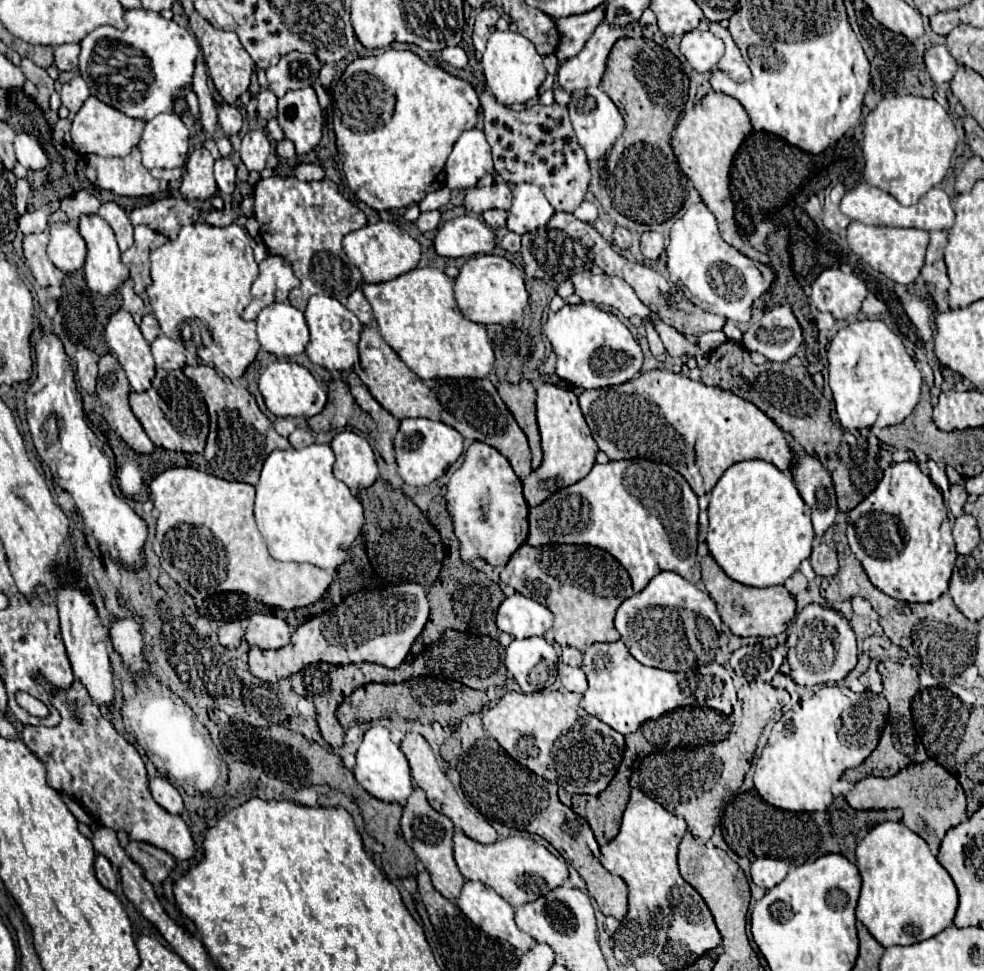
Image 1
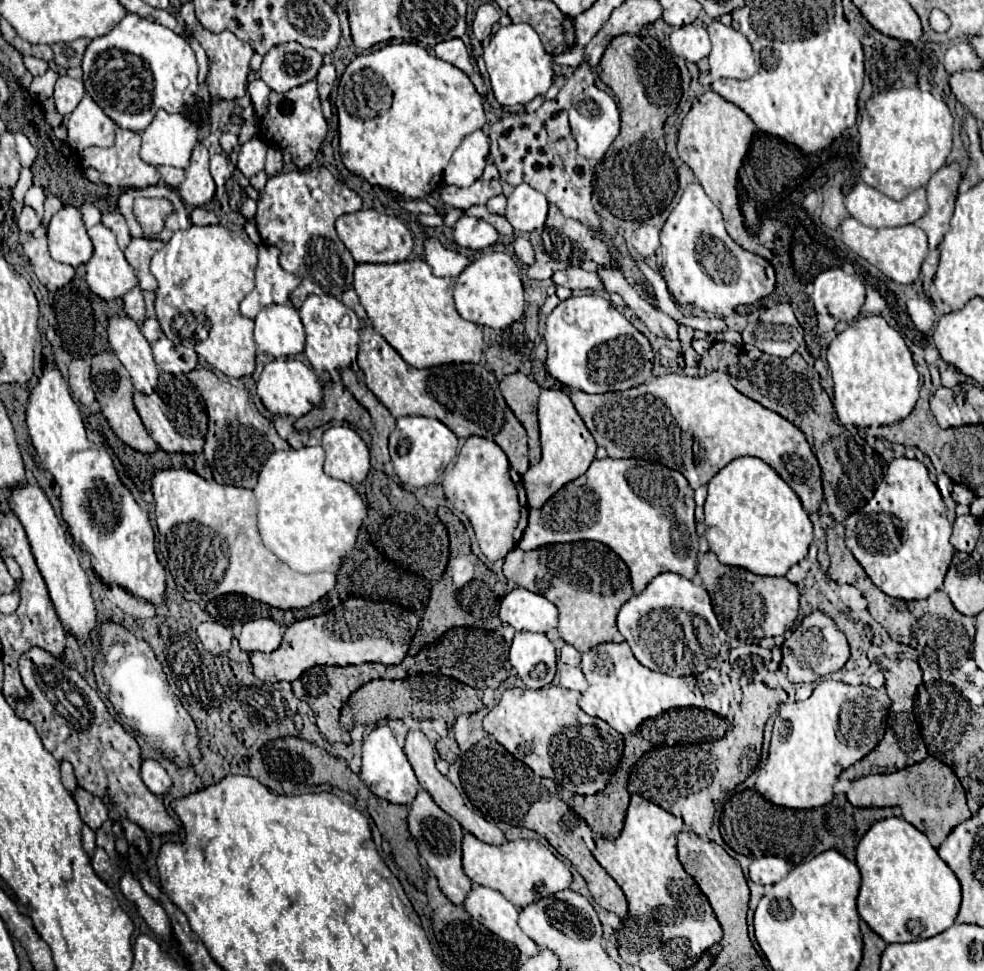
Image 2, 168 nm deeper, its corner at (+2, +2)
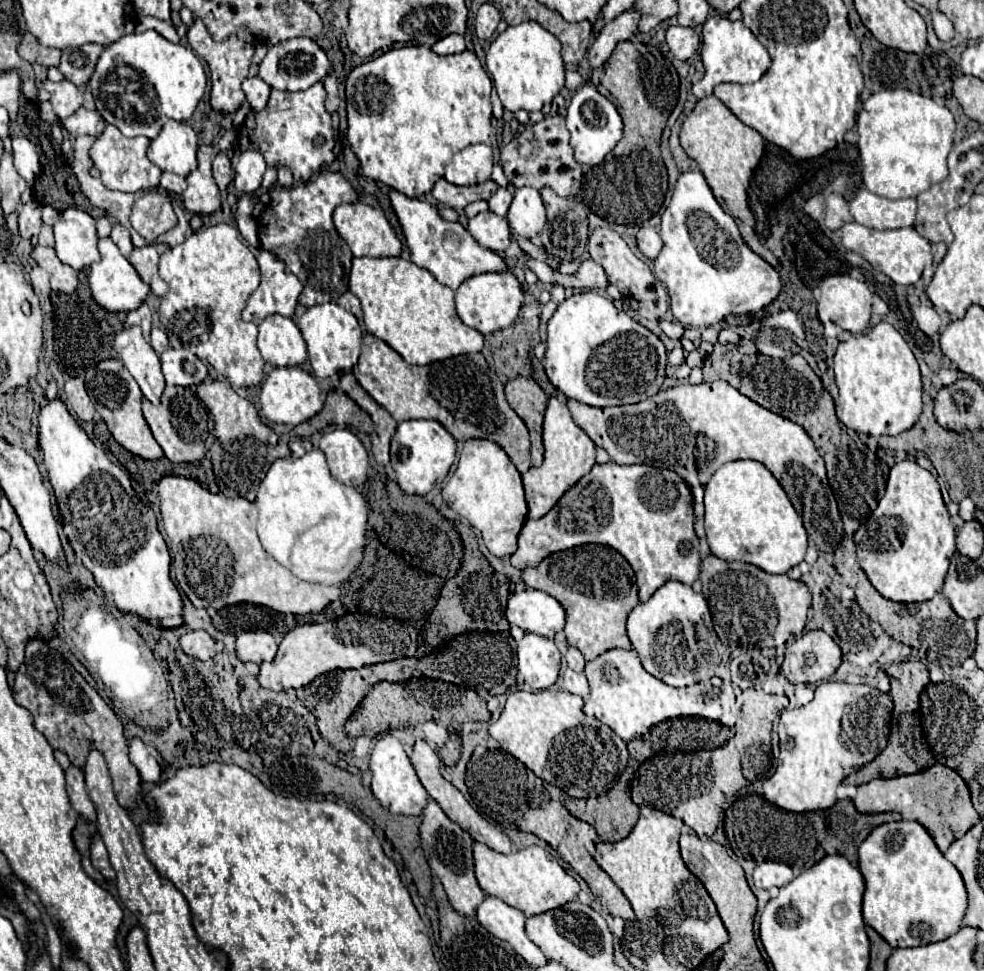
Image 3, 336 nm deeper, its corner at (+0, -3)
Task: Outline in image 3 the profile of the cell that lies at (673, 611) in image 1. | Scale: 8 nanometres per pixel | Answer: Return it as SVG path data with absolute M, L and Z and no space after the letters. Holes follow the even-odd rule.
M667 581L649 601L629 613L627 635L645 671L671 687L689 687L711 679L721 661L723 645L713 629L705 597L679 581Z

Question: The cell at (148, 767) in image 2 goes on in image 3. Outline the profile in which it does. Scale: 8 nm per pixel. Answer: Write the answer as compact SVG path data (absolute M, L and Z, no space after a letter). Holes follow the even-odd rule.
M131 739L129 741L129 757L131 757L131 763L139 769L139 775L143 781L147 781L151 785L157 785L161 781L165 763L163 763L161 755L155 751L155 747L145 745L139 739Z

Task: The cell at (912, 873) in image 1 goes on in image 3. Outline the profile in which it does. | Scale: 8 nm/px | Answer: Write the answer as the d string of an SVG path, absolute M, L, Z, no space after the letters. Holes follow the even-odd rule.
M917 821L885 823L859 845L859 871L865 879L863 919L891 947L919 947L943 941L961 929L967 893L961 873L937 849Z

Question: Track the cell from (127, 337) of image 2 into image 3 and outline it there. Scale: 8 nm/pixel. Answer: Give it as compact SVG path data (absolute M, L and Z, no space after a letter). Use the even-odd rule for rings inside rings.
M129 327L115 335L113 343L119 359L127 367L127 371L133 375L133 379L139 383L143 395L153 403L159 405L165 379L161 373L159 355L153 351L153 347L143 339L141 327Z

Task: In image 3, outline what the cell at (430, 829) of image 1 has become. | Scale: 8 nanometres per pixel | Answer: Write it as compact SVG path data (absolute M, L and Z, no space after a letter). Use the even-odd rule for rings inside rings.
M429 799L423 809L423 821L419 827L419 835L421 835L423 851L427 853L427 859L429 859L429 867L443 883L453 909L465 917L473 915L475 909L479 907L479 903L485 899L485 893L481 891L479 883L473 875L473 855L471 855L473 839L471 839L471 835L467 831L463 831L457 823L453 823L433 799Z

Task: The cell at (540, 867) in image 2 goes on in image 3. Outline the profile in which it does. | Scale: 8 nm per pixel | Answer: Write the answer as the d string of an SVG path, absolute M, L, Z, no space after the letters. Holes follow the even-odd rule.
M539 840L539 844L531 845L533 847L518 848L512 843L512 852L515 853L509 853L509 855L497 853L483 843L473 845L475 877L477 877L477 883L481 885L481 889L487 895L499 897L507 905L523 911L527 917L561 907L567 901L577 899L577 893L579 893L579 883L559 865L559 861L551 853L547 853L545 847L549 844L544 840Z

